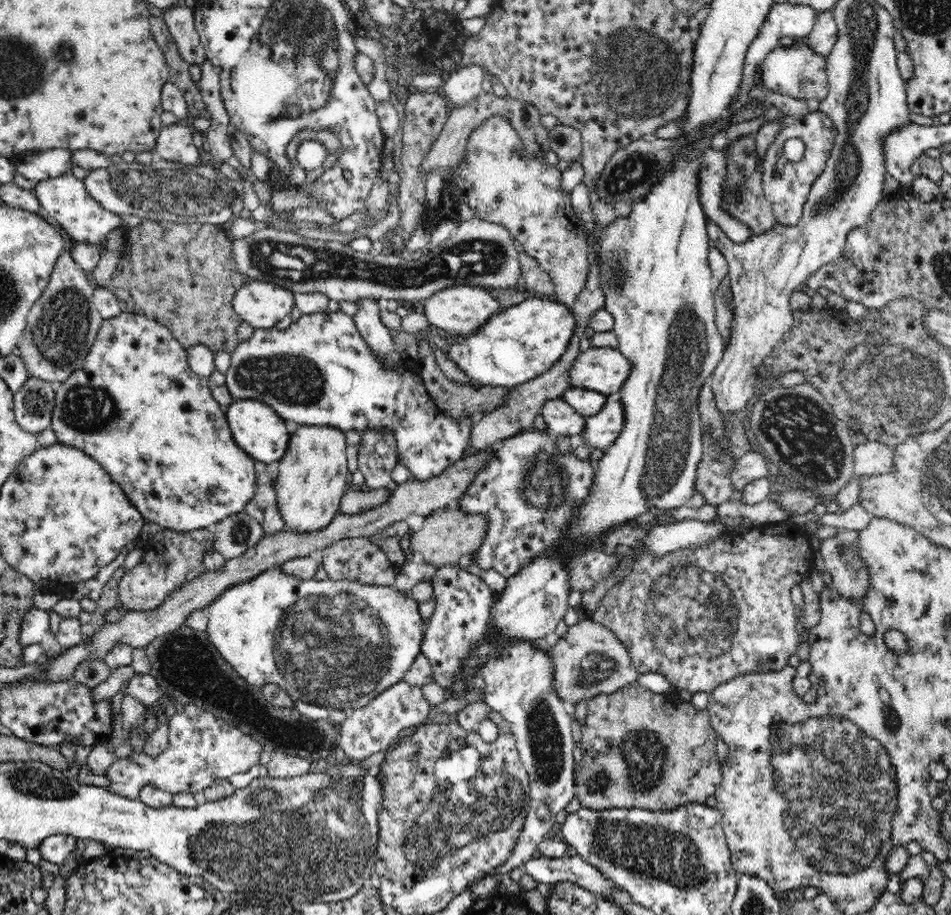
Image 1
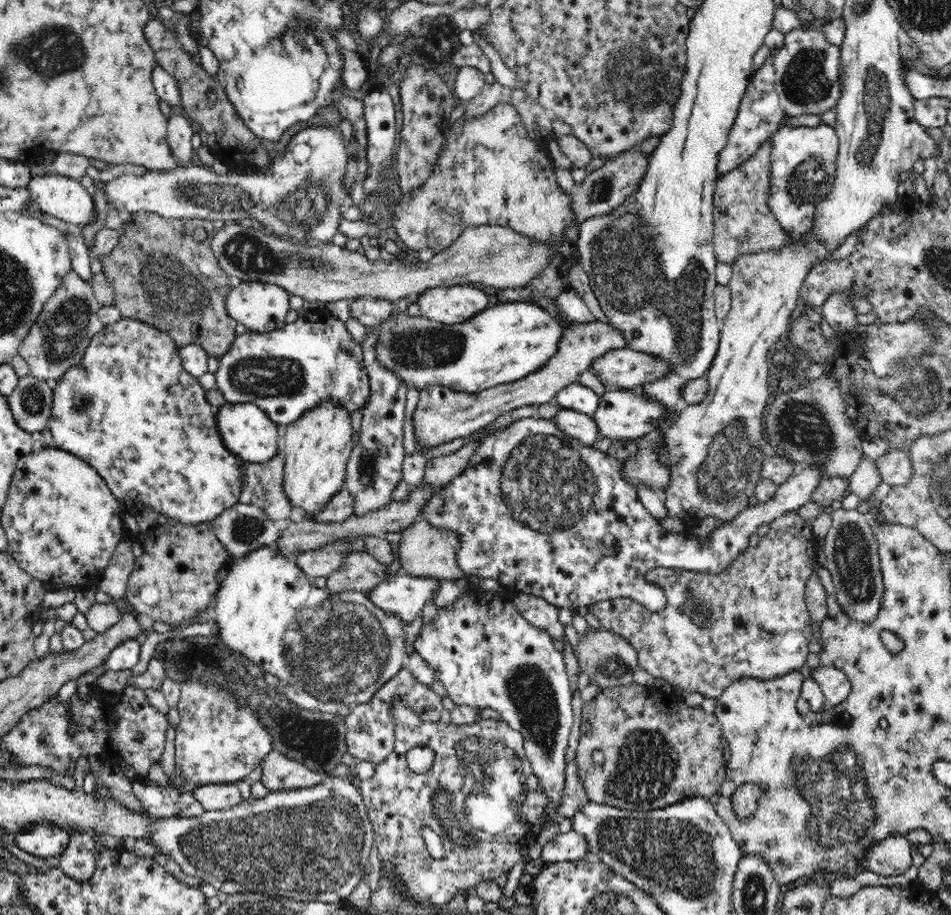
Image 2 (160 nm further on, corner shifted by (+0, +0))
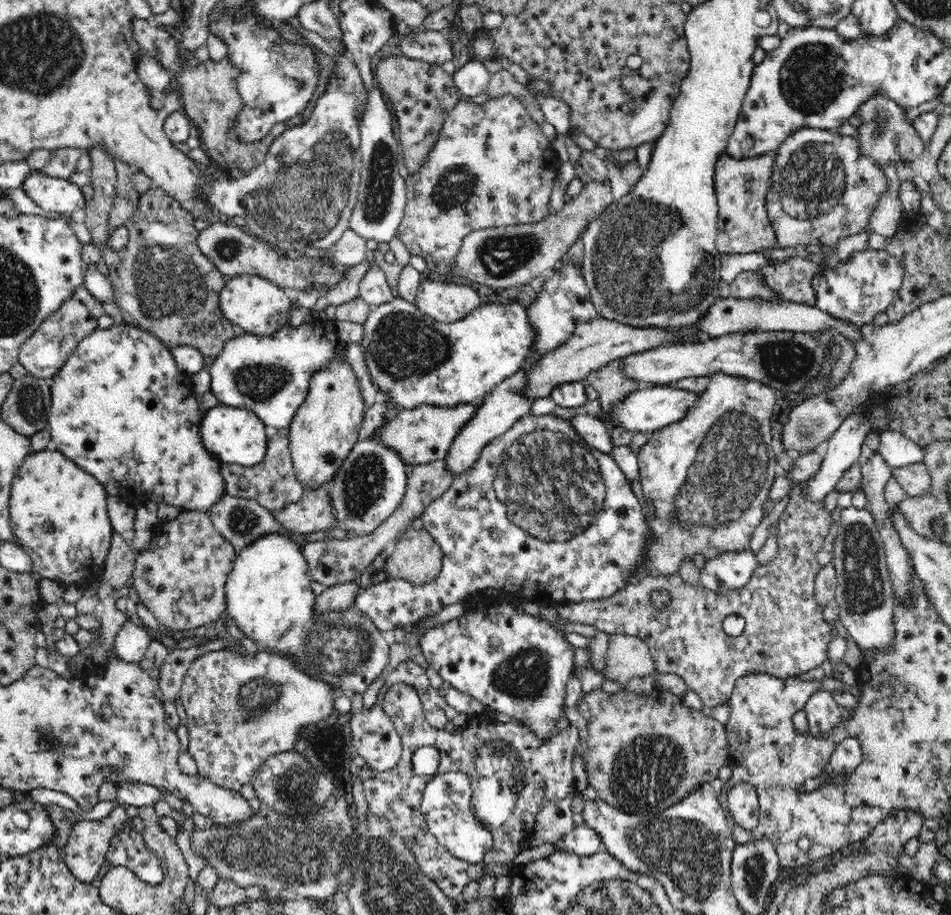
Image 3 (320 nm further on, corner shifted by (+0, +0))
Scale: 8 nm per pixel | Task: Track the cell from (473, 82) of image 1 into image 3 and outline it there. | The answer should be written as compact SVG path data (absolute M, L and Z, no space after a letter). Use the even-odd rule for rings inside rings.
M469 60L453 74L454 84L462 94L474 97L487 92L491 74L482 61Z

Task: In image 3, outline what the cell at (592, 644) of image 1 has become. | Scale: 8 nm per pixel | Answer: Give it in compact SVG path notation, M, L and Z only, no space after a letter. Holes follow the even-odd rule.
M610 635L607 660L603 669L606 678L619 684L626 684L631 678L641 677L654 672L648 645L638 637Z

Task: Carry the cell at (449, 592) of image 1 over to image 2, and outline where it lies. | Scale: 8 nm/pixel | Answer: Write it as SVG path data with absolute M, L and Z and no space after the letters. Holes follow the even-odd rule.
M475 584L469 589L466 596L470 598L460 598L454 606L440 610L438 618L432 624L426 623L420 629L413 645L415 652L434 669L436 678L444 685L446 695L456 705L468 705L477 709L493 708L500 713L502 720L524 737L526 757L532 765L532 772L540 779L544 796L547 797L544 812L526 837L527 846L531 848L548 818L560 806L567 781L565 756L574 712L570 705L573 693L566 675L564 654L556 650L552 636L528 624L516 608L513 608L512 602L502 600L498 594L484 591Z

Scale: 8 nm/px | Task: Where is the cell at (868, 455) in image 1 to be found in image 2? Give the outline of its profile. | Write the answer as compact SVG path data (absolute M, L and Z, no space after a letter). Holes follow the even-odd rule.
M896 448L888 450L884 456L878 456L874 463L882 475L883 482L891 486L908 483L912 478L912 461L907 450L901 451Z

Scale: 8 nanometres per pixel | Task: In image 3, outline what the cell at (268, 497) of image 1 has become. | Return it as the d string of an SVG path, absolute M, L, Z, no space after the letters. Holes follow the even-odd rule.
M275 434L267 440L267 453L263 461L254 466L222 466L223 481L227 494L233 497L258 501L258 504L272 512L278 512L286 503L298 502L307 492L293 474L292 459L289 456L288 435Z

